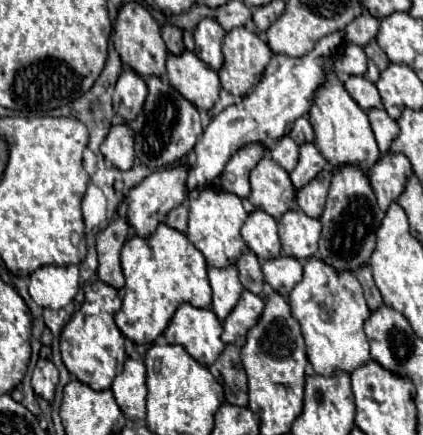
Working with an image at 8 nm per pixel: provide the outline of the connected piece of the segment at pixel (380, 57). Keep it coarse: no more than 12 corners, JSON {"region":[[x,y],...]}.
{"region":[[373,38],[365,48],[367,78],[375,82],[389,58]]}

